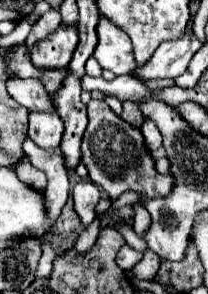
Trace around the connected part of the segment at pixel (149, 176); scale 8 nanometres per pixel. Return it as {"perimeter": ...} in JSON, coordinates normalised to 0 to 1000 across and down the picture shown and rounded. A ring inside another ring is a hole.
{"perimeter":[[[476,337],[418,357],[428,371],[428,425],[389,486],[389,548],[428,575],[428,609],[486,636],[534,677],[563,677],[582,650],[659,650],[678,656],[668,690],[697,697],[726,670],[803,670],[832,636],[832,595],[774,595],[745,575],[745,541],[697,493],[697,466],[678,439],[620,425],[572,391],[534,378],[534,364]]]}

